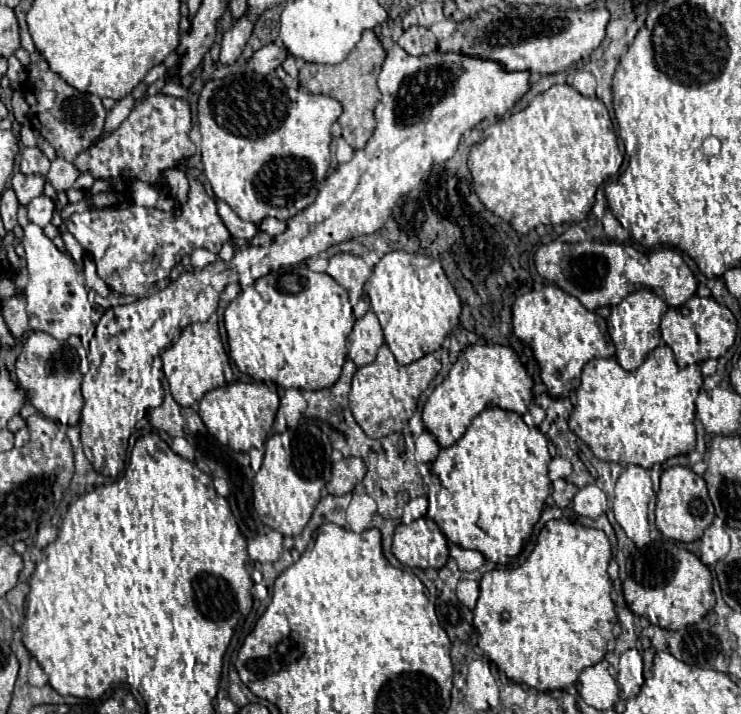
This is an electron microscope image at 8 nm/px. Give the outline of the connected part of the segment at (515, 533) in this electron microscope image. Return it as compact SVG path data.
M500 407L484 409L466 429L466 433L452 445L440 451L438 459L432 463L432 483L428 487L428 517L436 519L448 541L462 549L480 551L488 561L496 565L506 565L516 557L534 525L538 523L546 499L550 495L548 477L548 439L536 427L528 427L520 415L504 411Z

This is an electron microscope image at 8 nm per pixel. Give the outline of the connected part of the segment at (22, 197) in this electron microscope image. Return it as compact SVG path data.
M14 173L14 177L12 177L12 189L16 191L18 201L24 205L44 191L44 183L46 183L46 179L42 175Z

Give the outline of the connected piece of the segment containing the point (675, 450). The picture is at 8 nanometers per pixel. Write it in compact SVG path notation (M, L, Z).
M658 345L650 351L646 361L634 371L624 371L614 357L592 359L582 371L582 383L576 389L578 405L568 425L600 461L650 469L670 457L694 451L694 401L700 387L700 365L680 369L668 345Z

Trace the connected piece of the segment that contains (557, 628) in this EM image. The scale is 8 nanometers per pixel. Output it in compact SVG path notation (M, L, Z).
M548 521L524 565L516 569L494 569L480 579L480 597L473 609L473 625L484 657L494 661L510 681L528 685L536 691L568 689L574 685L582 669L604 659L608 641L614 637L612 627L616 611L610 599L612 581L606 573L610 557L612 549L604 531L564 521Z

